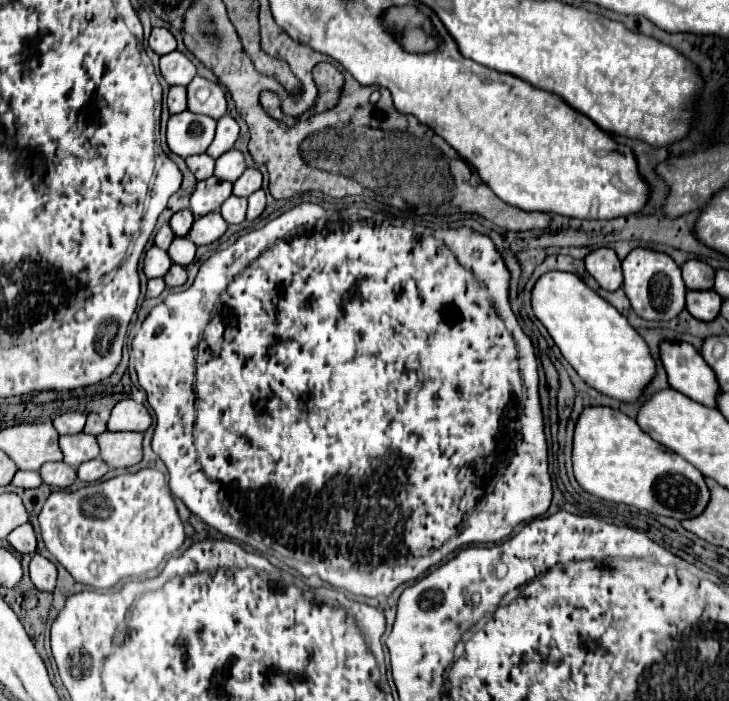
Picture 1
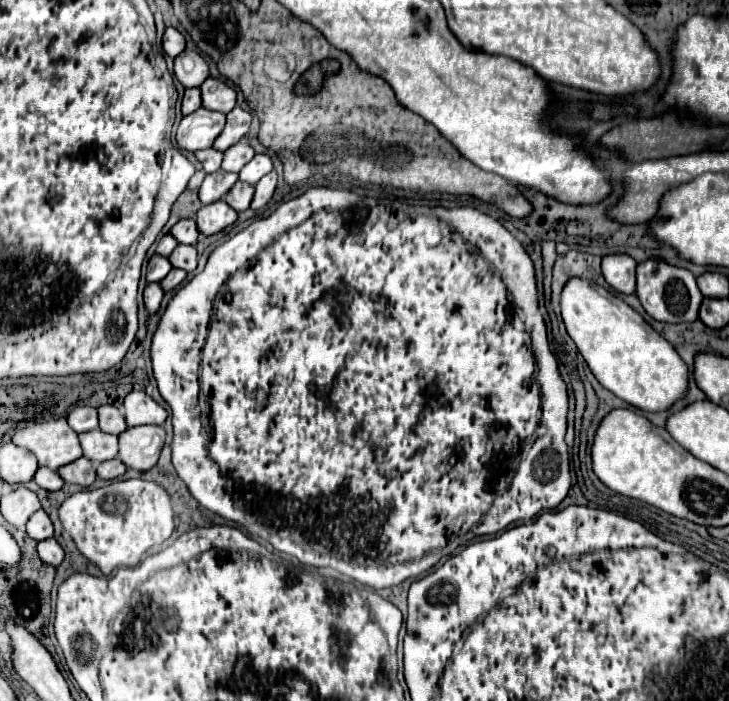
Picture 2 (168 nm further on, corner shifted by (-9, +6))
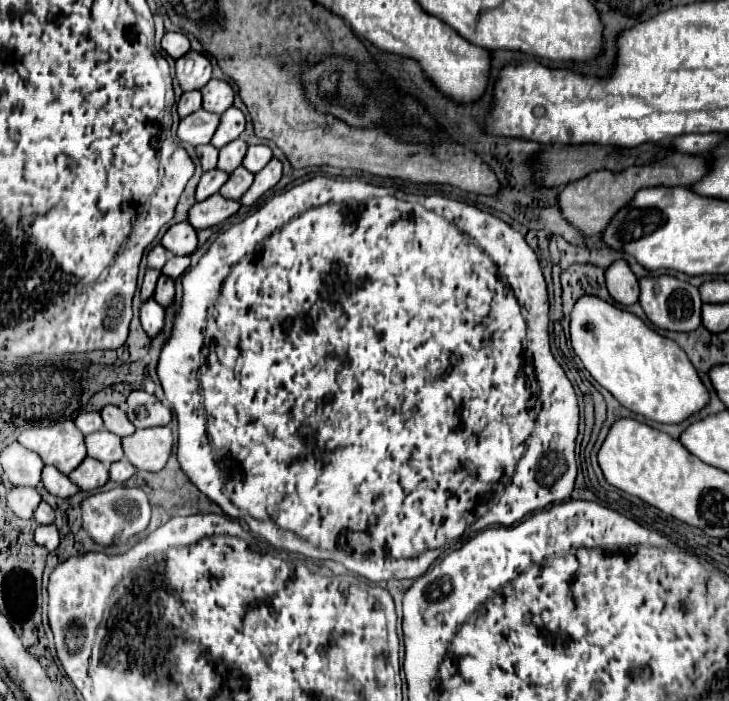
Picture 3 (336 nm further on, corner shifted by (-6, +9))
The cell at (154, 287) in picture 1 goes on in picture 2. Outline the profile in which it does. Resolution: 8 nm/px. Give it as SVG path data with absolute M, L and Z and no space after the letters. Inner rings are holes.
M148 284L146 286L146 290L144 290L144 304L146 304L148 314L156 314L158 312L162 296L164 296L164 292L162 292L160 284Z

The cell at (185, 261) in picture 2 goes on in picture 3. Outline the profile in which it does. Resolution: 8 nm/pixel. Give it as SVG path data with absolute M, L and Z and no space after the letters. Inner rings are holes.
M171 255L171 257L167 259L165 267L163 267L163 273L165 273L167 277L177 279L179 275L183 275L183 273L189 269L189 265L191 265L191 257L189 257L189 255L181 255L181 257Z

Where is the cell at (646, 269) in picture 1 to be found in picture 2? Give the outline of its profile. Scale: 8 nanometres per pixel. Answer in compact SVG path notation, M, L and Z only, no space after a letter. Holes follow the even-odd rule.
M648 260L644 264L640 264L636 268L636 276L638 276L638 288L636 288L636 296L640 298L644 310L658 322L694 322L698 320L698 310L702 304L702 292L696 286L696 278L684 270L684 268L676 268L676 266L668 266L664 262L656 262L656 260Z

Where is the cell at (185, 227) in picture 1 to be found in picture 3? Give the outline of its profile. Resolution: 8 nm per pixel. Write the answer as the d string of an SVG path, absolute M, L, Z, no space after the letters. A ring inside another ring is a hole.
M187 221L175 223L175 225L171 225L167 229L161 243L173 255L191 255L195 251L195 247L197 247L197 231Z

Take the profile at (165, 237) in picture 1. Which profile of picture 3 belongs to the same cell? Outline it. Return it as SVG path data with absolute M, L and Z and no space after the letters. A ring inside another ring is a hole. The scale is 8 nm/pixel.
M157 243L149 253L147 253L147 265L153 269L163 269L167 261L167 249L161 247L161 243Z

